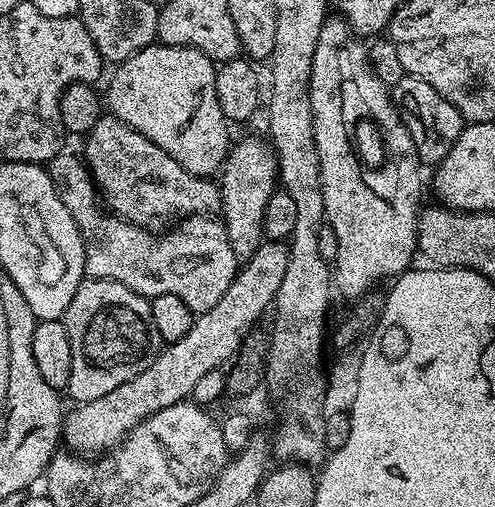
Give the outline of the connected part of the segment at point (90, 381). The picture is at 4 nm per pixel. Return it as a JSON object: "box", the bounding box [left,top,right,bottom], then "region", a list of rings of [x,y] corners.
{"box":[63,279,163,404],"region":[[[82,279],[63,319],[67,338],[71,338],[71,378],[67,395],[77,404],[103,398],[103,394],[111,394],[115,386],[123,386],[123,382],[143,374],[163,347],[152,321],[150,301],[114,280]]]}

